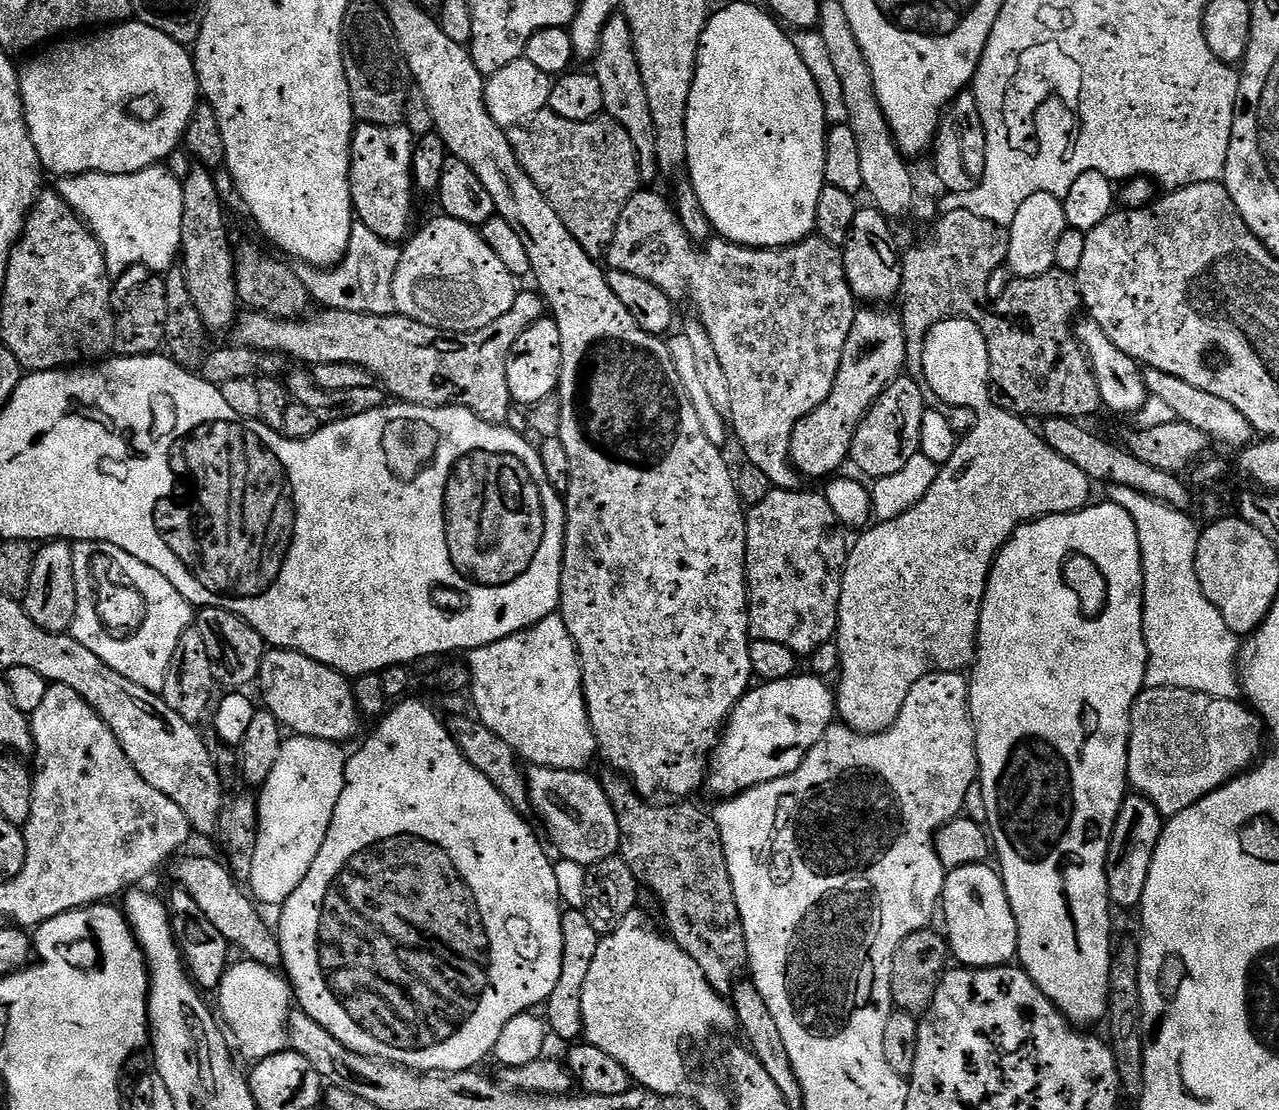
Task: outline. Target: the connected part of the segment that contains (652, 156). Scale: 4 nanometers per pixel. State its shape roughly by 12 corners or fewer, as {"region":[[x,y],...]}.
{"region":[[630,22],[602,26],[590,68],[607,119],[630,134],[641,181],[661,179],[654,114]]}

